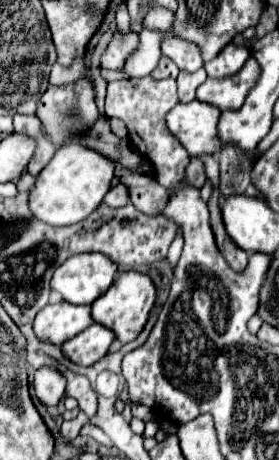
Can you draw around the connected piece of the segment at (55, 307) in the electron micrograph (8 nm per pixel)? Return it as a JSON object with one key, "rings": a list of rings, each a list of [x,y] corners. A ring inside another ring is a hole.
{"rings":[[[59,302],[59,304],[47,304],[35,316],[33,330],[41,342],[51,342],[61,346],[63,342],[83,332],[91,322],[93,318],[89,306],[73,306],[69,302]]]}

